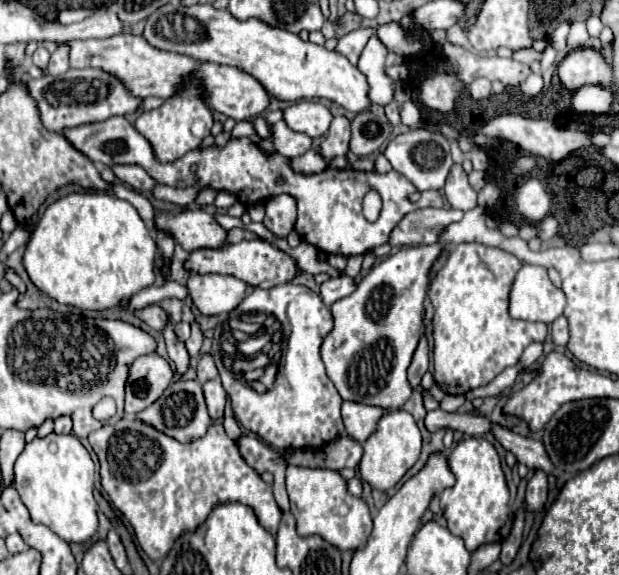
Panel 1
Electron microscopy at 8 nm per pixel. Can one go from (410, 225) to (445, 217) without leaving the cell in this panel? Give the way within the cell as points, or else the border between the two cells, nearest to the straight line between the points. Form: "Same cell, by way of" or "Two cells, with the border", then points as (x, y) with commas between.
Same cell, by way of (427, 221)

